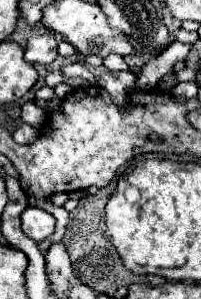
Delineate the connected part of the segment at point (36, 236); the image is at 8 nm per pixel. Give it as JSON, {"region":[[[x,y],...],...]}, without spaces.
{"region":[[[29,205],[23,213],[21,213],[21,225],[23,225],[23,233],[27,233],[33,241],[41,243],[45,241],[49,235],[53,235],[55,231],[55,217],[39,207]]]}

